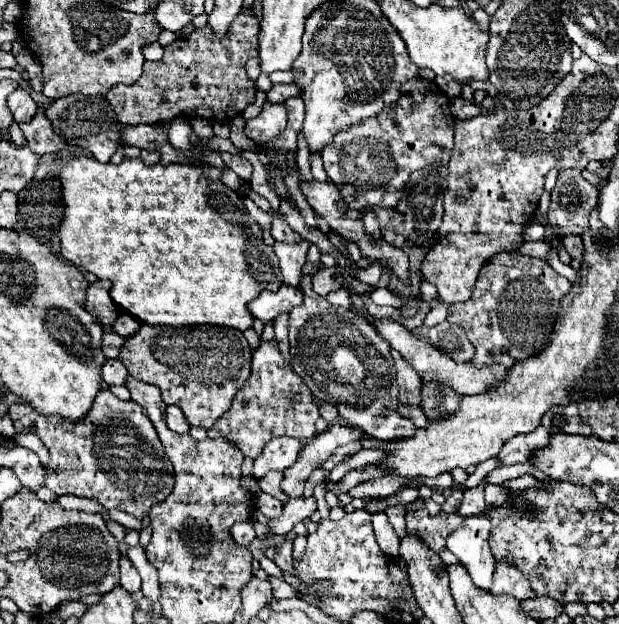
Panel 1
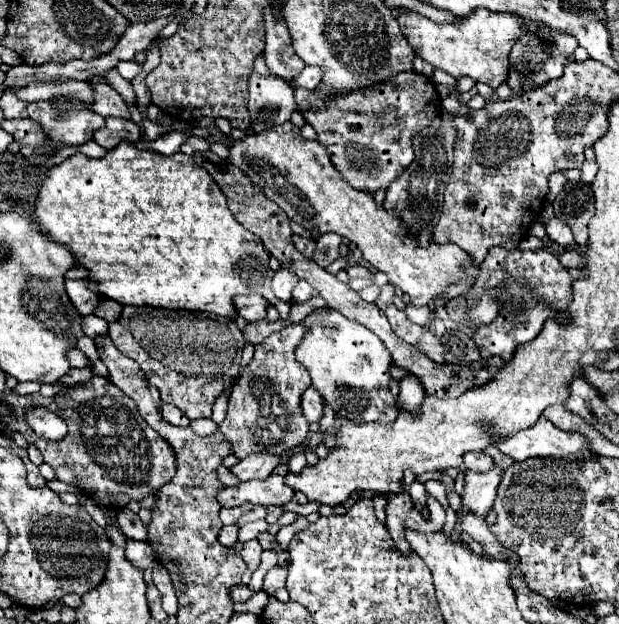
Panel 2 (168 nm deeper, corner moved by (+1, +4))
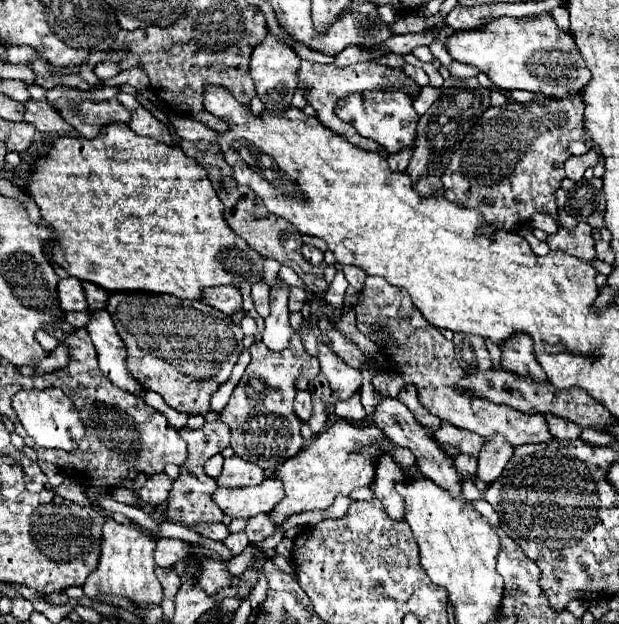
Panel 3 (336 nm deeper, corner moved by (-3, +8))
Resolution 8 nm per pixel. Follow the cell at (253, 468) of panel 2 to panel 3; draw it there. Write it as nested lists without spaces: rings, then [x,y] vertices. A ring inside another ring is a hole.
[[[229,457],[223,463],[221,475],[215,479],[219,487],[249,487],[249,485],[259,485],[265,479],[265,471],[249,461],[243,461],[239,457]]]

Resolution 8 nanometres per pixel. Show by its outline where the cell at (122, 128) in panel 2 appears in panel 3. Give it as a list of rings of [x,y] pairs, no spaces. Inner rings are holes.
[[[63,85],[47,91],[47,103],[51,103],[51,107],[55,107],[79,135],[89,139],[99,135],[101,127],[107,123],[129,123],[131,119],[129,111],[117,99],[95,103],[85,99],[81,91]]]

